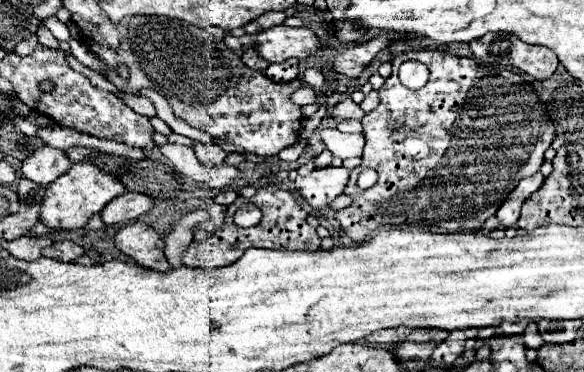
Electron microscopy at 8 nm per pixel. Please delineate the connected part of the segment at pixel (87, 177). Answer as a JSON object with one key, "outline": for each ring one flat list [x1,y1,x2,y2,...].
{"outline":[[74,163,64,175,48,185,44,203,42,203,42,223,54,229,80,229,88,223,94,213,100,213,114,197,126,193,124,183,116,181,114,175,104,175,96,163]]}

